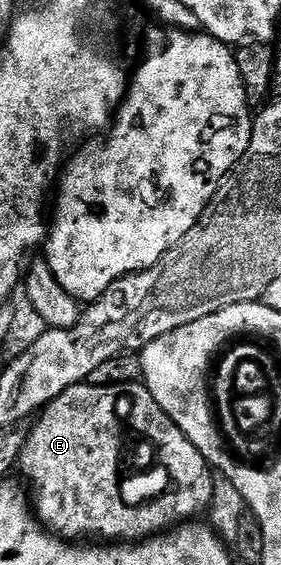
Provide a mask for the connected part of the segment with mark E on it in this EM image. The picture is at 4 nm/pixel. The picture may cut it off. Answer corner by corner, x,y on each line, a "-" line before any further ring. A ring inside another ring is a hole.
89,382
77,384
41,409
30,426
26,432
26,445
18,454
17,467
20,472
22,468
26,475
25,483
32,489
32,504
37,519
53,535
67,542
81,541
86,538
82,536
89,532
94,536
106,536
102,538
110,542
137,542
183,522
193,521
197,512
202,514
207,511
215,473
200,450
188,442
180,426
176,426
176,422
160,410
145,383
108,386
96,386
-
134,472
161,474
162,492
150,497
130,498
126,485
135,480

